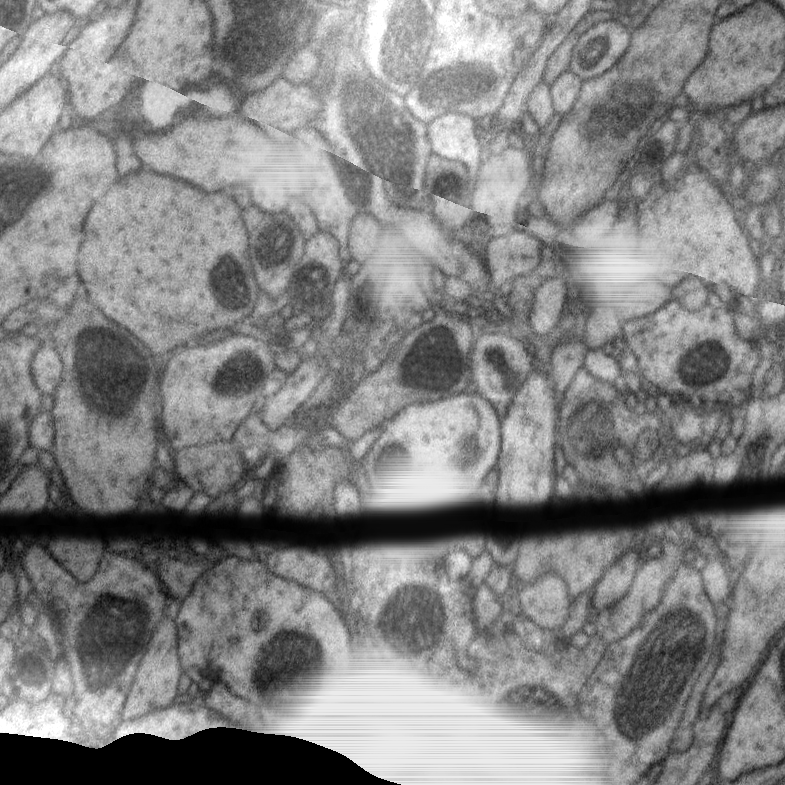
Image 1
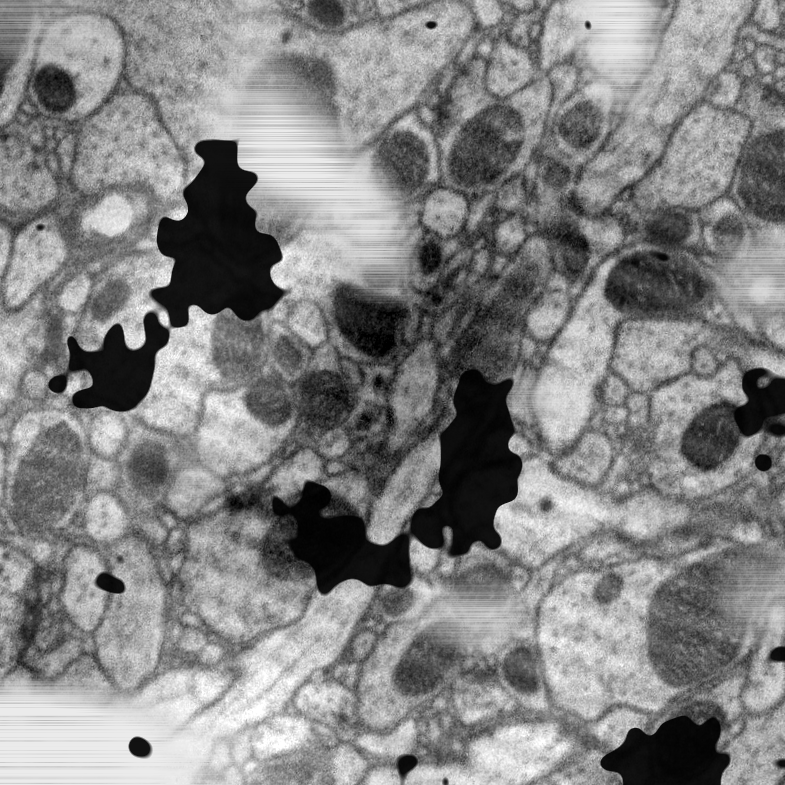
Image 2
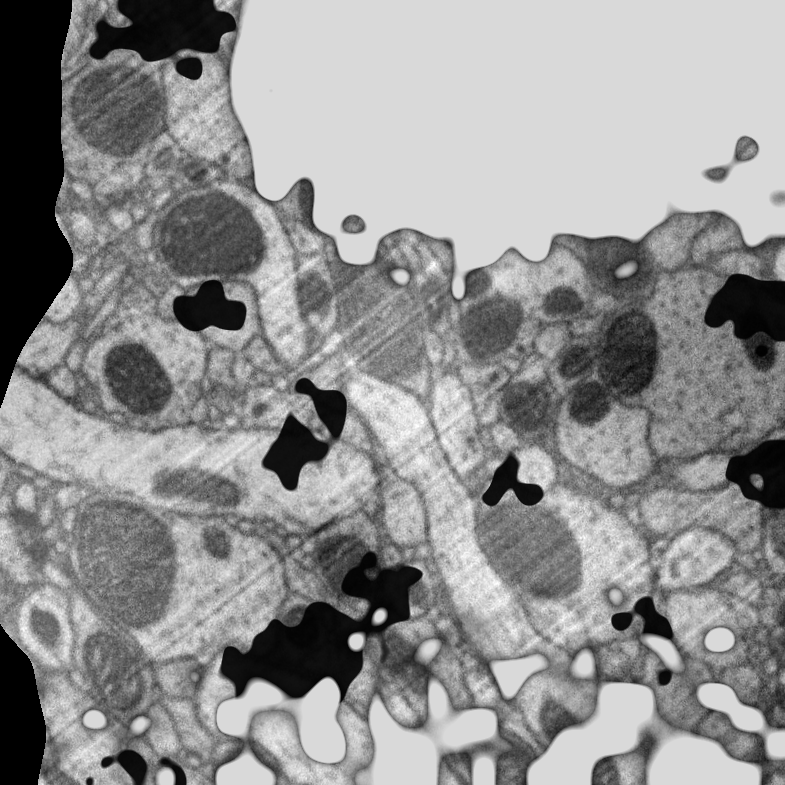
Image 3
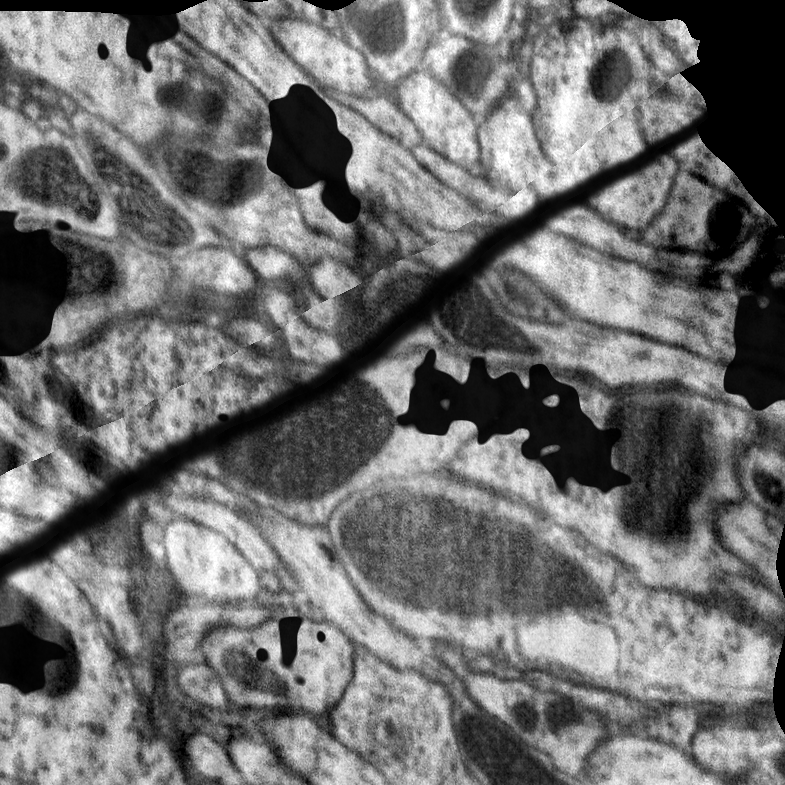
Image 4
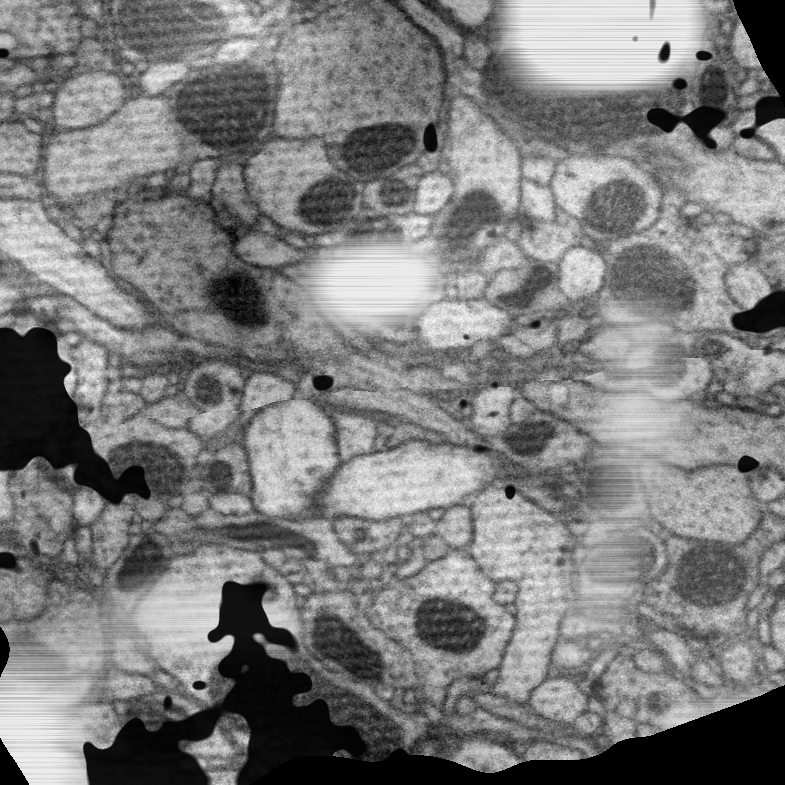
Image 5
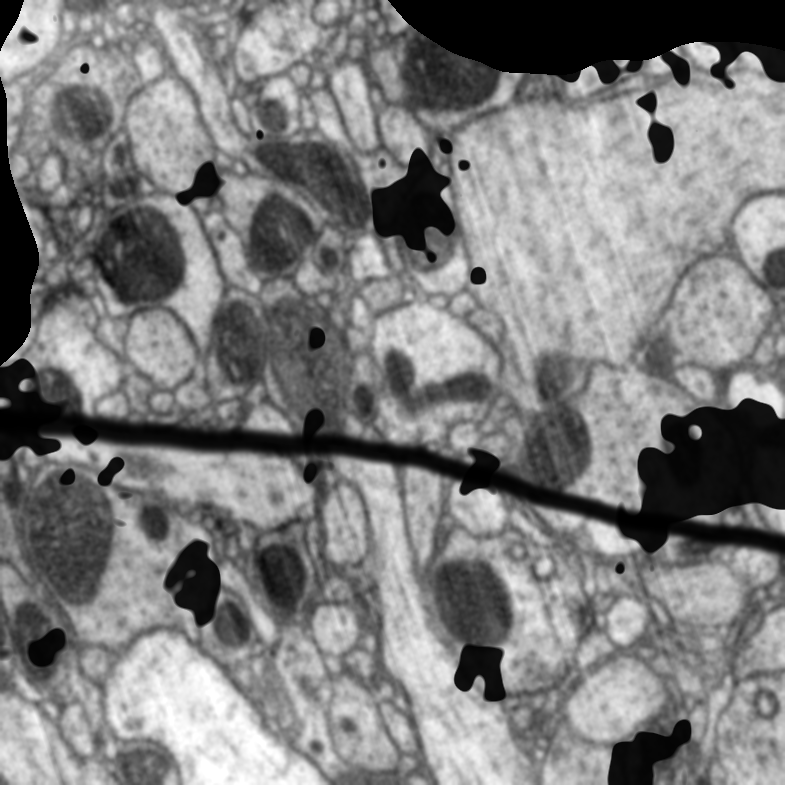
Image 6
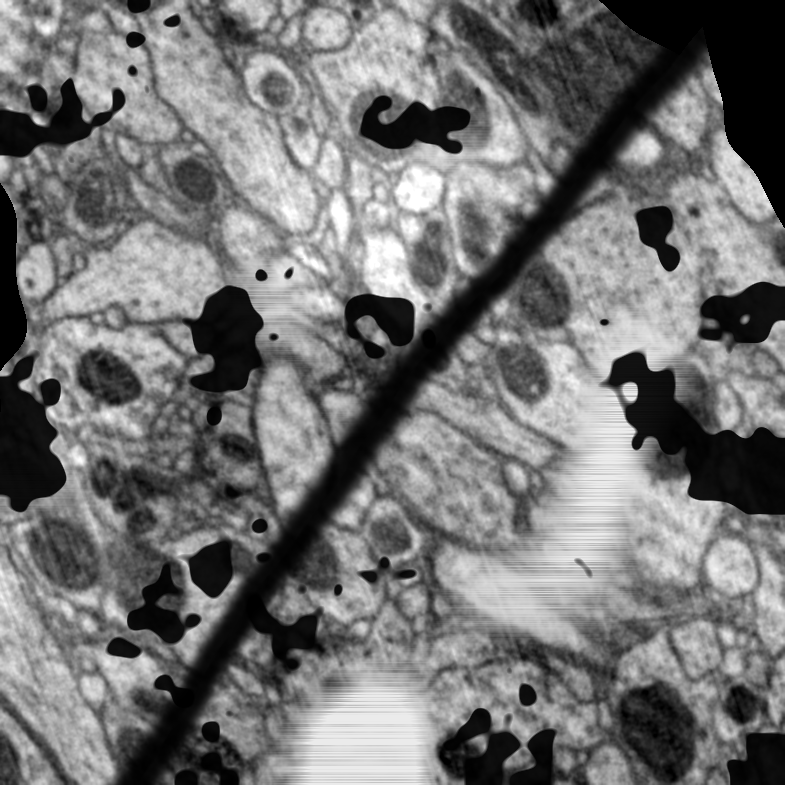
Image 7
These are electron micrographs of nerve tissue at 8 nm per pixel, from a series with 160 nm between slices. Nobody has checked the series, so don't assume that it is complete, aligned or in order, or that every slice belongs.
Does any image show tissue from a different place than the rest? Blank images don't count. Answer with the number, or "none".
4

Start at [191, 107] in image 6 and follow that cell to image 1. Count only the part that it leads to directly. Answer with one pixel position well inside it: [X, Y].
[746, 53]

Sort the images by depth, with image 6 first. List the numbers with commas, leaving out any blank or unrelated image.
6, 3, 2, 5, 7, 1

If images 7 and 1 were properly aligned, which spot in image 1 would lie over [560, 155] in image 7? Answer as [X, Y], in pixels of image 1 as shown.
[324, 92]

